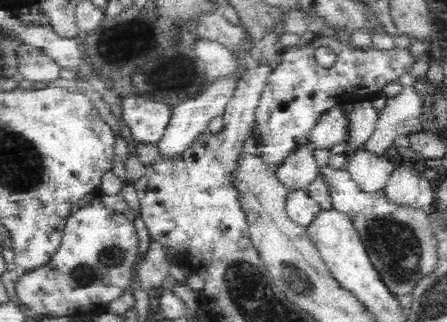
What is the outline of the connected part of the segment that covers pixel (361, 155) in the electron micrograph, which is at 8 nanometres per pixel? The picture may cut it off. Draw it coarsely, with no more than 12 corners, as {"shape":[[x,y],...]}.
{"shape":[[362,147],[344,168],[360,191],[387,187],[395,166]]}

